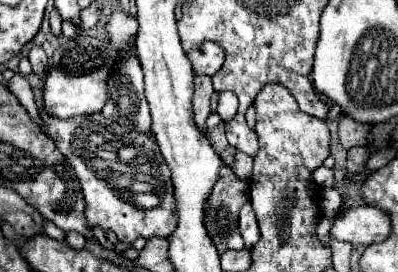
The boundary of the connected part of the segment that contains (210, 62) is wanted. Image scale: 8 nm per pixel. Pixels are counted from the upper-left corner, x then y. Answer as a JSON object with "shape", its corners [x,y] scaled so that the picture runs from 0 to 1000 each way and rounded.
{"shape":[[[515,151],[500,173],[480,180],[470,195],[470,210],[485,239],[490,276],[525,276],[530,283],[555,254],[555,239],[565,224],[565,188],[555,173],[545,173],[545,158]]]}

